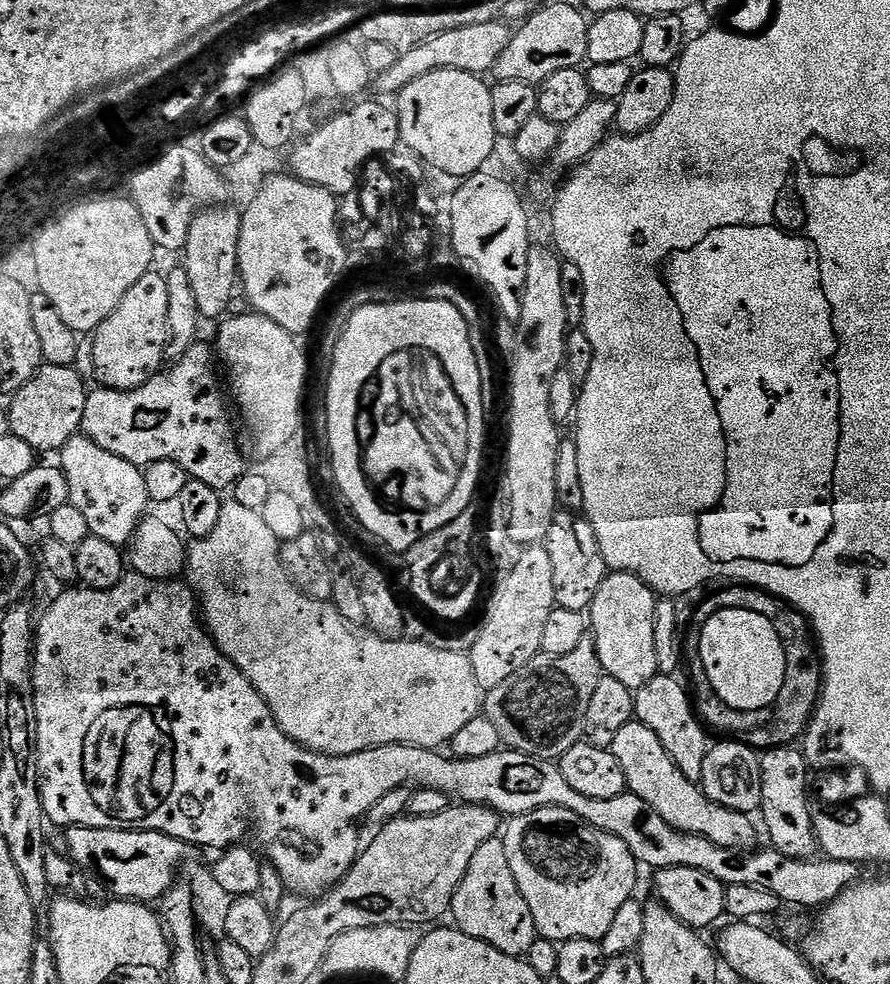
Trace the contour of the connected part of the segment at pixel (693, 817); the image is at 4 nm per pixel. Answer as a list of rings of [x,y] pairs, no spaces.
[[[639,722],[630,723],[615,736],[610,750],[614,758],[620,760],[626,774],[627,791],[642,798],[642,802],[654,806],[654,810],[658,810],[658,814],[662,814],[662,818],[679,832],[710,838],[710,842],[723,848],[752,850],[757,847],[753,817],[749,813],[730,810],[714,802],[699,784],[690,782],[690,778],[686,778],[686,774],[682,774],[682,770],[674,766],[674,758],[666,754],[654,730]]]

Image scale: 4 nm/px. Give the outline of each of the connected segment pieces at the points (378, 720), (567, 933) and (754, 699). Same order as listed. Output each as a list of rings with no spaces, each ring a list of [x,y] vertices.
[[[231,498],[224,500],[222,514],[218,514],[218,522],[210,534],[193,539],[187,545],[188,566],[187,575],[192,575],[191,583],[198,593],[199,603],[202,605],[202,616],[206,621],[206,627],[215,640],[220,651],[234,666],[246,674],[246,678],[256,687],[258,694],[270,706],[278,726],[296,744],[308,748],[311,752],[321,752],[327,756],[345,756],[346,754],[358,754],[367,748],[377,748],[387,744],[409,744],[419,748],[439,749],[439,744],[447,745],[470,722],[474,717],[481,715],[482,712],[482,691],[478,684],[478,679],[474,676],[474,667],[471,666],[469,657],[462,652],[454,650],[438,650],[434,646],[426,646],[417,640],[401,638],[398,640],[387,640],[376,635],[371,630],[357,630],[353,625],[342,618],[342,614],[337,610],[335,604],[326,600],[315,600],[310,598],[305,592],[299,592],[296,584],[292,581],[288,572],[280,560],[281,541],[270,534],[270,526],[261,518],[259,512],[242,506],[242,502]]]
[[[539,808],[511,817],[503,829],[502,839],[514,882],[518,882],[518,890],[522,890],[526,906],[530,906],[539,939],[553,942],[578,938],[603,941],[606,930],[610,930],[614,917],[618,915],[618,909],[627,900],[633,899],[638,861],[630,854],[626,842],[622,842],[622,838],[614,838],[614,834],[606,834],[590,826],[570,810]]]
[[[724,609],[699,625],[700,653],[714,694],[734,710],[772,708],[786,678],[786,650],[769,617],[751,610]]]

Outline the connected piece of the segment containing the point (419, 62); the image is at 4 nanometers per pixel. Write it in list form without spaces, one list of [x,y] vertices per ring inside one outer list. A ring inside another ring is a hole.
[[[497,18],[478,26],[462,26],[458,30],[446,30],[442,34],[426,38],[426,42],[399,53],[394,66],[375,77],[374,88],[380,92],[398,94],[406,86],[410,86],[410,82],[422,78],[422,74],[430,74],[443,68],[462,70],[483,77],[484,72],[491,73],[495,69],[498,58],[502,56],[502,50],[506,50],[510,42],[513,29],[507,26],[509,27],[503,19]]]

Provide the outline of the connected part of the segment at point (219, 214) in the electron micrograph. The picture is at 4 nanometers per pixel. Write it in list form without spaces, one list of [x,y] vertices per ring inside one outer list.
[[[212,207],[200,211],[193,218],[189,233],[186,235],[182,251],[182,267],[189,275],[191,289],[194,292],[198,310],[205,321],[219,321],[229,315],[232,295],[238,292],[238,246],[240,245],[239,211],[227,212],[227,207]]]

